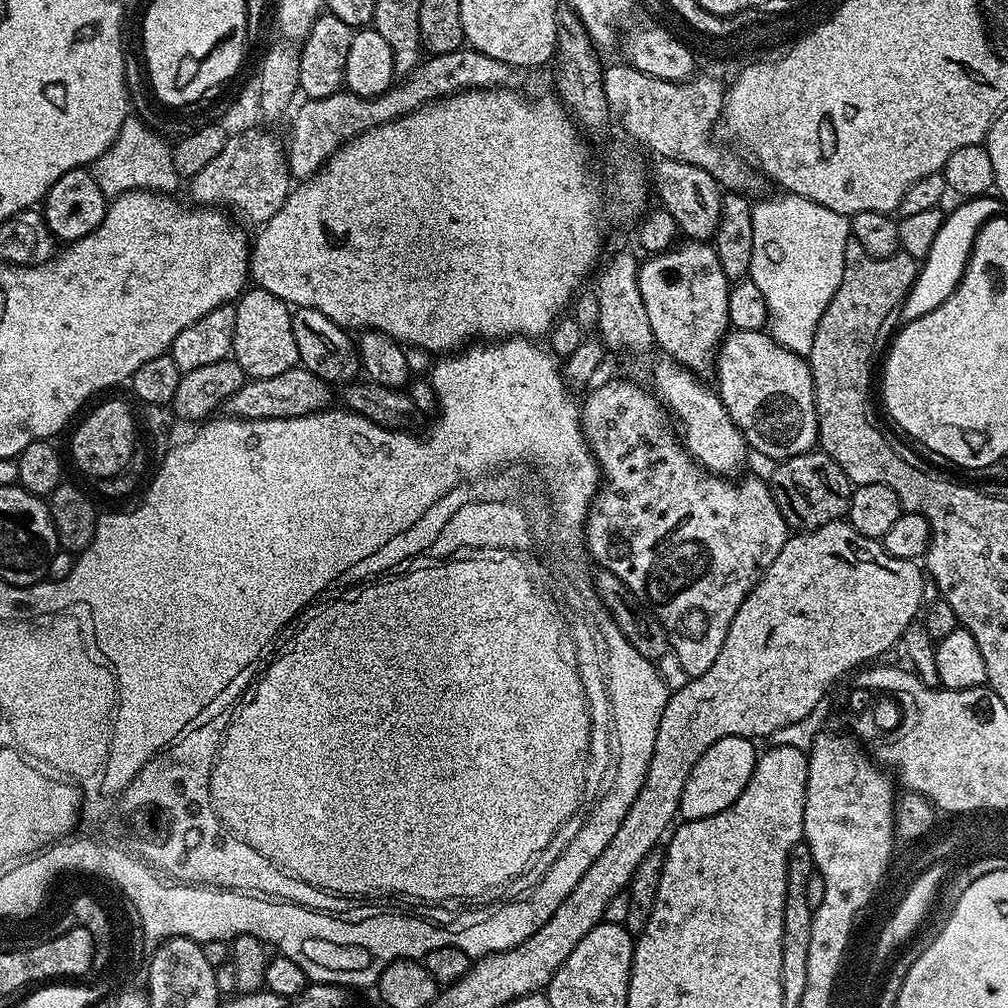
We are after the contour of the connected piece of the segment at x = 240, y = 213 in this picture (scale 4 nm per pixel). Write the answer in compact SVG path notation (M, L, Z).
M255 127L239 136L229 136L226 146L222 146L222 154L191 177L193 205L227 210L237 221L253 226L270 222L270 218L282 210L294 187L286 148L281 137L279 140L268 132L260 131L259 127Z

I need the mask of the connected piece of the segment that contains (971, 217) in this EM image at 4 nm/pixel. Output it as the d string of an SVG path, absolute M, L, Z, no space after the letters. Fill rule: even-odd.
M994 196L968 198L961 201L960 204L945 215L942 228L938 230L938 235L934 238L934 245L930 248L930 254L922 262L916 282L898 310L898 317L900 316L900 322L903 325L928 314L930 310L936 309L950 296L964 274L969 254L972 252L972 246L981 225L992 219L993 216L999 215L1004 207L1003 203Z

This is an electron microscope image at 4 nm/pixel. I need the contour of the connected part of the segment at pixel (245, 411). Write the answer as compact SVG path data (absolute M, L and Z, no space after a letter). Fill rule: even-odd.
M297 366L278 374L278 378L245 379L226 405L229 417L238 420L273 420L274 418L298 418L315 412L327 412L333 407L333 385L318 378L310 370Z

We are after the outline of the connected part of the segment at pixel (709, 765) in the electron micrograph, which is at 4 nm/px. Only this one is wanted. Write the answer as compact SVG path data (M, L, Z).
M746 736L718 738L718 742L694 762L694 770L690 770L690 778L686 778L680 799L681 821L710 818L738 802L742 790L746 790L746 782L750 782L750 774L754 774L758 748L752 744L755 743Z

